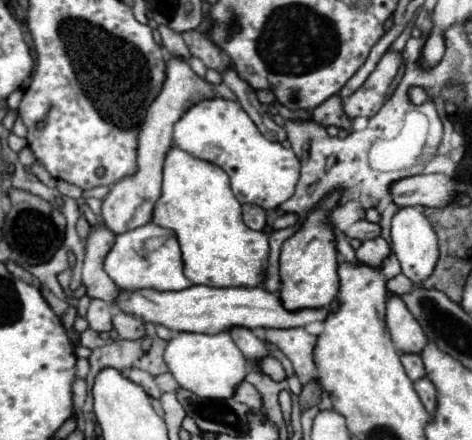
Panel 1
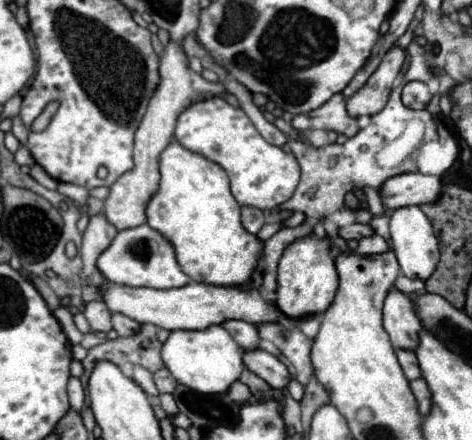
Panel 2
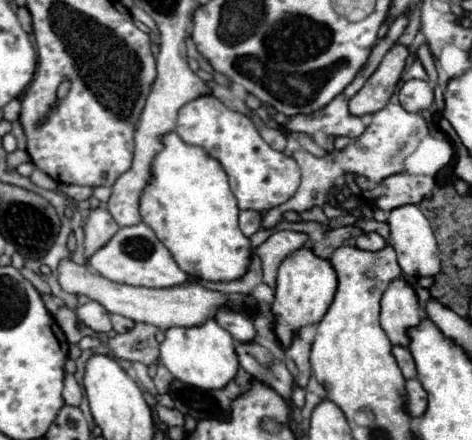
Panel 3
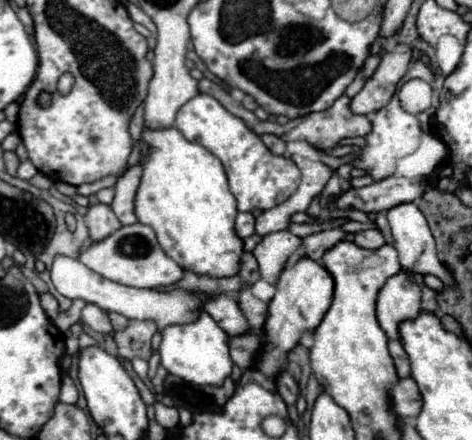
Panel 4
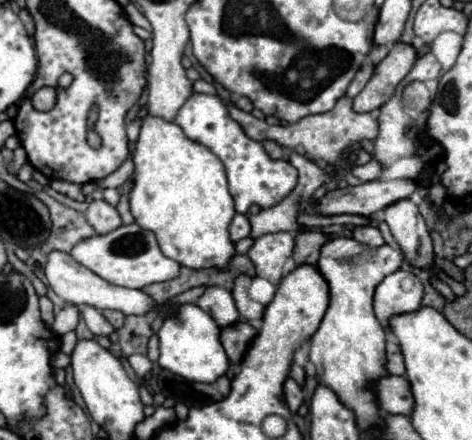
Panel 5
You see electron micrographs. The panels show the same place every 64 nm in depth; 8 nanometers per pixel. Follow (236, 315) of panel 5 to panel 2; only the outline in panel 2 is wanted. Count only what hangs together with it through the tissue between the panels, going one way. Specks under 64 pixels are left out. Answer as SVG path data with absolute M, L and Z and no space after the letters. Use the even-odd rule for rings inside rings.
M226 320L222 326L230 332L230 336L238 342L238 346L240 346L242 350L260 348L260 346L258 346L260 338L258 338L256 326L248 324L248 322L242 322L242 320Z

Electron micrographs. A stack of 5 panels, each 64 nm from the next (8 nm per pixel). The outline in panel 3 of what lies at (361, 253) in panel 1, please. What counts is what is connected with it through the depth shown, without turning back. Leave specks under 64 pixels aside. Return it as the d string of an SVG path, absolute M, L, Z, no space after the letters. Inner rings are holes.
M372 232L372 234L362 234L362 236L358 236L358 238L356 238L356 246L358 246L360 250L376 252L376 250L382 250L382 248L386 246L386 240L384 240L380 234Z

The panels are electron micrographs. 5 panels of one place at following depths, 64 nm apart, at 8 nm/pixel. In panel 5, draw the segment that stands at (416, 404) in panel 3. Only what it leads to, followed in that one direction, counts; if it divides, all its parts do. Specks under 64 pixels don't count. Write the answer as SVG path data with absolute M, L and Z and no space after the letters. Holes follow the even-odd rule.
M386 376L374 384L374 390L378 394L378 404L384 412L402 414L402 416L412 414L414 396L412 396L412 388L406 378Z

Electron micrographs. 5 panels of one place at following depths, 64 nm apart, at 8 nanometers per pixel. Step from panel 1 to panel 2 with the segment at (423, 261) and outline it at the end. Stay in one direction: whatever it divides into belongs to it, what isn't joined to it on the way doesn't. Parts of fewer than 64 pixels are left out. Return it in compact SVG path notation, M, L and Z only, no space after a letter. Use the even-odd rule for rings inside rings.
M406 206L394 210L390 218L390 236L392 236L392 250L400 262L404 276L428 280L438 264L440 252L438 252L438 238L434 236L432 224L424 216L424 212L418 206Z

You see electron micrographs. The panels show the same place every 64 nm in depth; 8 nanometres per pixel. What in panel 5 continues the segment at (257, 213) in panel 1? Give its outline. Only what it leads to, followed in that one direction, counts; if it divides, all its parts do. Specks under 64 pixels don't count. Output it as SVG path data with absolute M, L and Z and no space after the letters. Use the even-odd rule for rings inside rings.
M244 214L234 216L234 220L230 224L230 236L232 236L234 242L250 236L250 222L248 222L248 218Z

